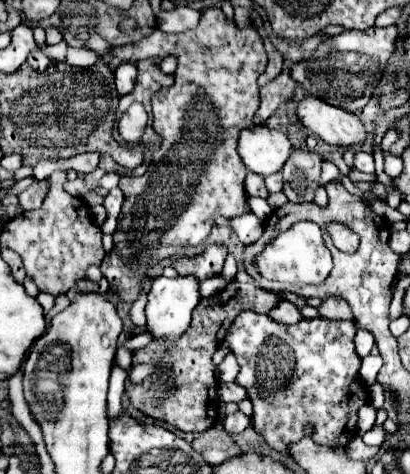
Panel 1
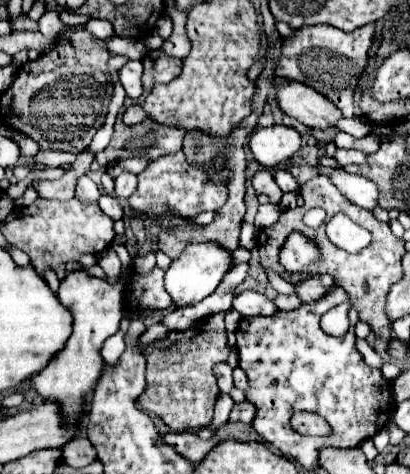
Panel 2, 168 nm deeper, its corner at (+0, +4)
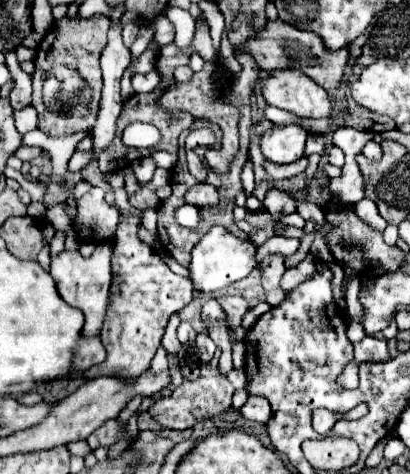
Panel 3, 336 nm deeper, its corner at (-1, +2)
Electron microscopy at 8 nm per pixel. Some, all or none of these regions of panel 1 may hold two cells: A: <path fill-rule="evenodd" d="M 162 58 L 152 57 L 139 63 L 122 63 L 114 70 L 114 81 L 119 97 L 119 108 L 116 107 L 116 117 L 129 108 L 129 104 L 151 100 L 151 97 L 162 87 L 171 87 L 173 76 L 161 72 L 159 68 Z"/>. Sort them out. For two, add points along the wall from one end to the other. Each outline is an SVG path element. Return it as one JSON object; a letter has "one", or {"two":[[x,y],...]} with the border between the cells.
{"A":{"two":[[136,65],[137,75],[134,85],[123,96]]}}

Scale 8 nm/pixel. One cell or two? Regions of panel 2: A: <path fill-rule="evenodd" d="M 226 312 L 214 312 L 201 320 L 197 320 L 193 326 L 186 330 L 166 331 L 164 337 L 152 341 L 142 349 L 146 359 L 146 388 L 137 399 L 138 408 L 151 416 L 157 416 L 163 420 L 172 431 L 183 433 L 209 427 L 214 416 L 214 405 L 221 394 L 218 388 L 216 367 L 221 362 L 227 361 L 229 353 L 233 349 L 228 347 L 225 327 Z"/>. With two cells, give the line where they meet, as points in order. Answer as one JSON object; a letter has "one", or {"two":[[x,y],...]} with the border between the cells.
{"A":"one"}

